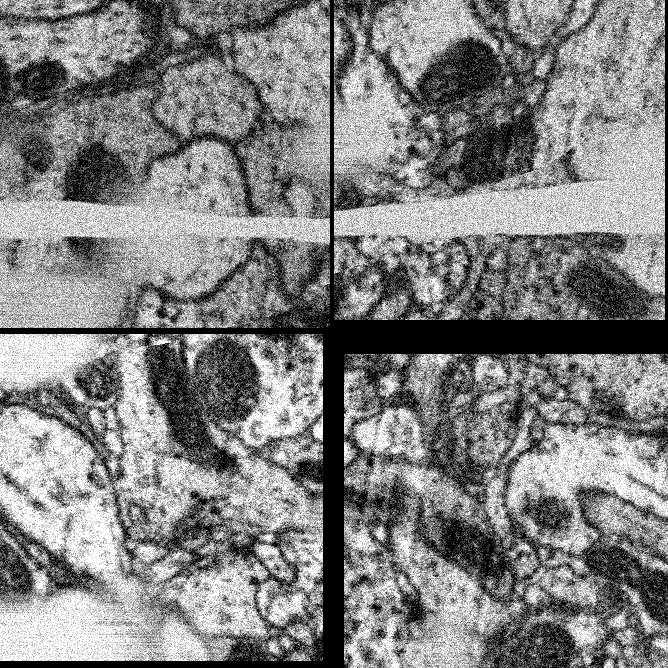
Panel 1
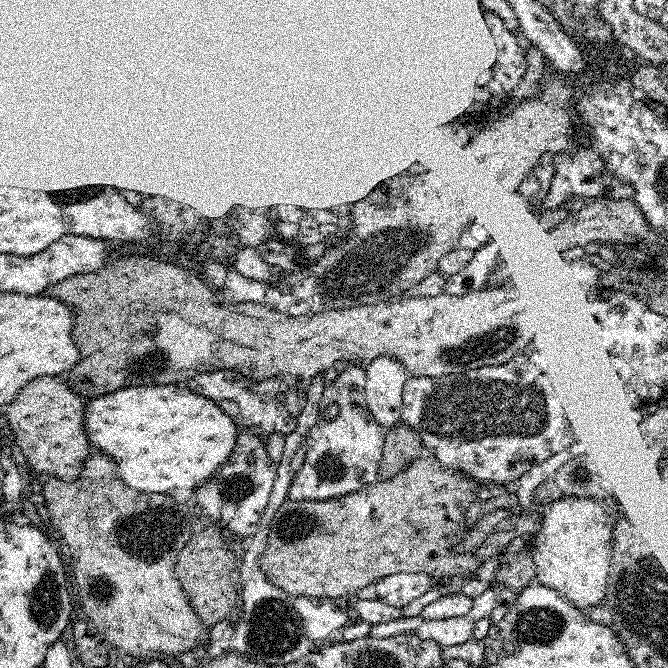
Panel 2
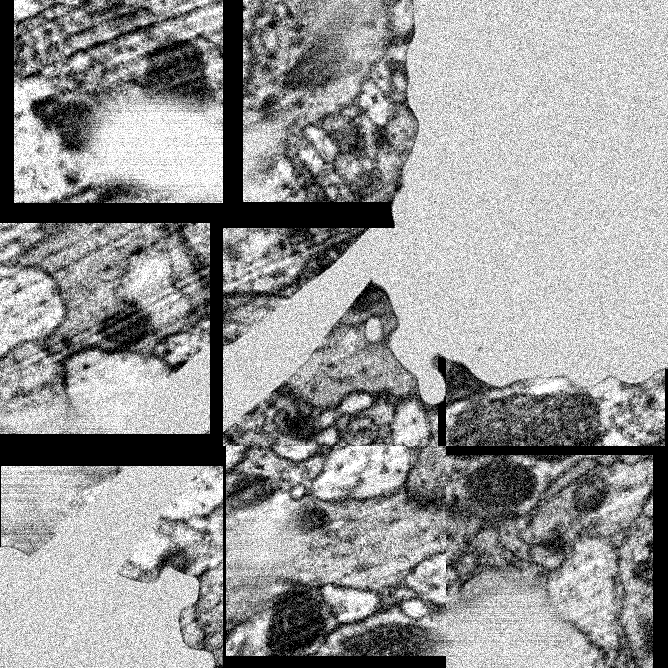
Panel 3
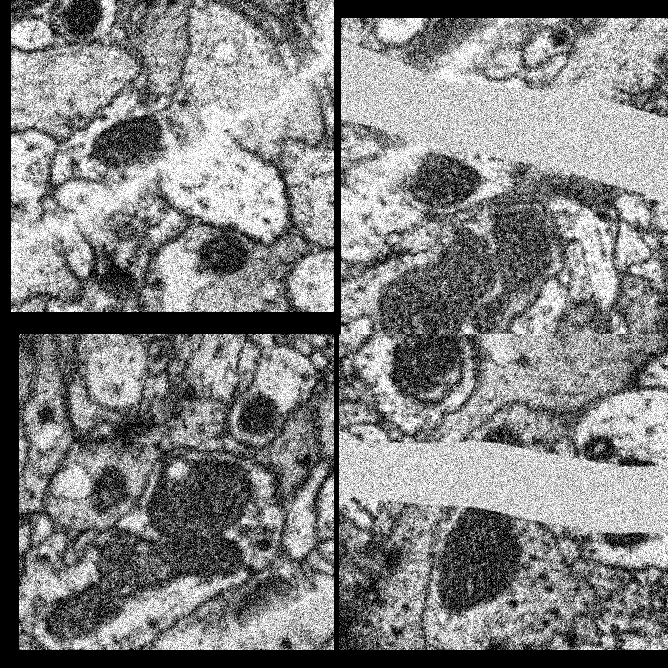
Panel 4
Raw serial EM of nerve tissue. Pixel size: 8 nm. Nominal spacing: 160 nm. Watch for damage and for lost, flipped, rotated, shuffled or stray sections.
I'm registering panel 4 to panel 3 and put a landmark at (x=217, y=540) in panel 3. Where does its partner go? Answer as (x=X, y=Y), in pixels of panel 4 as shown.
(x=149, y=126)

